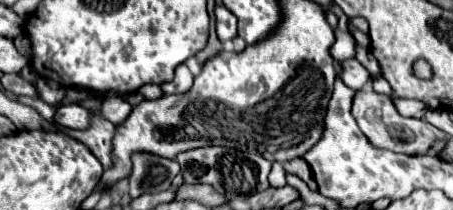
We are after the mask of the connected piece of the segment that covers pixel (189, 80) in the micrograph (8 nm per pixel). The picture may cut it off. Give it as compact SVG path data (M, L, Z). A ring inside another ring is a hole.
M183 63L177 67L173 81L161 85L161 89L163 89L163 93L181 93L181 91L187 91L191 85L193 85L193 75L187 69L187 65Z

